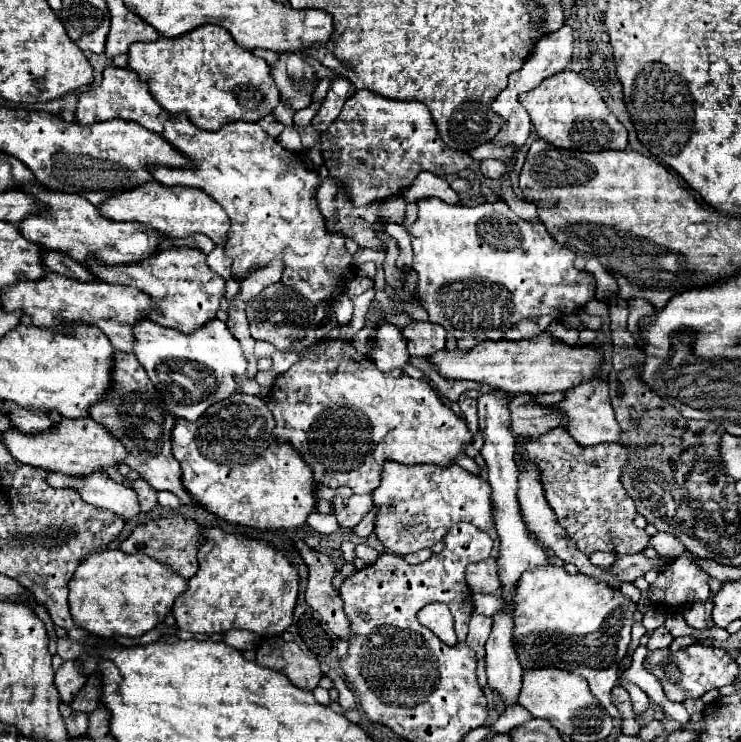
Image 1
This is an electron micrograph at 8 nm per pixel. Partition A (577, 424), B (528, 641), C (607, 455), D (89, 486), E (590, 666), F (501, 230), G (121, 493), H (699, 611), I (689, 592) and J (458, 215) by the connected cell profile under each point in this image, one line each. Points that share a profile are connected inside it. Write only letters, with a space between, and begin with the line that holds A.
A
B E
C
D G
F J
H
I

